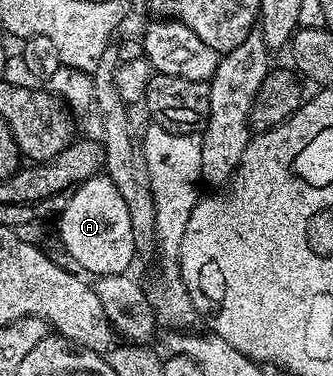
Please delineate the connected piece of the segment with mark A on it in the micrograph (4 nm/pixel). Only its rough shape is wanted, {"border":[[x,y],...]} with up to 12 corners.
{"border":[[104,173],[84,181],[56,235],[87,276],[136,259],[124,197]]}

